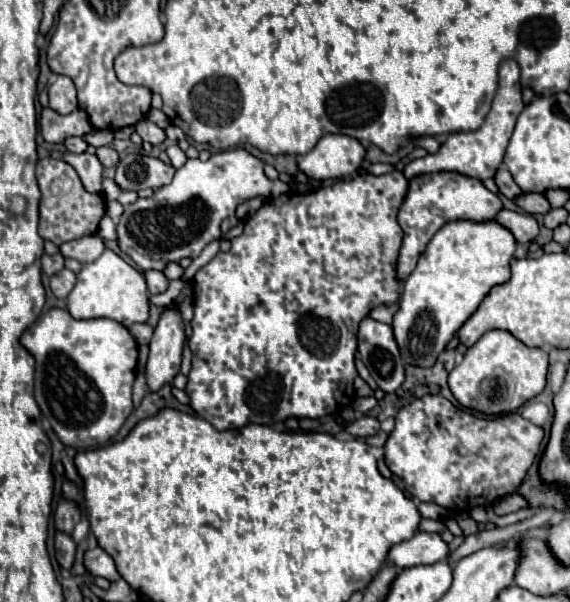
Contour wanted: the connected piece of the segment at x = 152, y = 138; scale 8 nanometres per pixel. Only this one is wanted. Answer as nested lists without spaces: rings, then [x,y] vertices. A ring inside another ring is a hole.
[[[146,118],[140,120],[140,122],[134,126],[134,130],[142,136],[144,142],[150,142],[150,144],[162,144],[164,138],[166,138],[164,130],[158,128],[154,122],[150,122],[150,120],[146,120]]]

